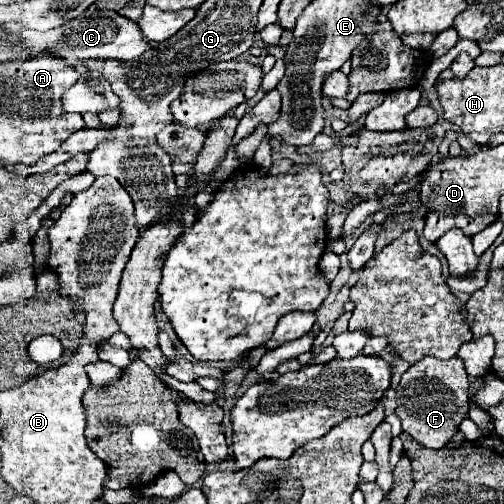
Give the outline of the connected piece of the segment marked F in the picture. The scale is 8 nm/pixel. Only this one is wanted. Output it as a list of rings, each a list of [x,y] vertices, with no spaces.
[[[426,356],[418,360],[402,374],[396,388],[396,398],[396,416],[402,422],[402,430],[426,448],[444,448],[458,432],[458,426],[468,416],[470,408],[470,382],[464,370],[464,362],[458,356],[448,360]]]

